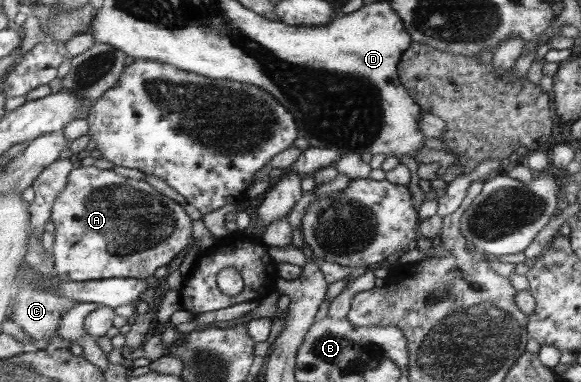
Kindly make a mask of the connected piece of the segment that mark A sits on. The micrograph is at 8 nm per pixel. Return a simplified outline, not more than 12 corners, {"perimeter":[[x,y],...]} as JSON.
{"perimeter":[[75,168],[50,219],[63,282],[147,279],[194,220],[145,181]]}

